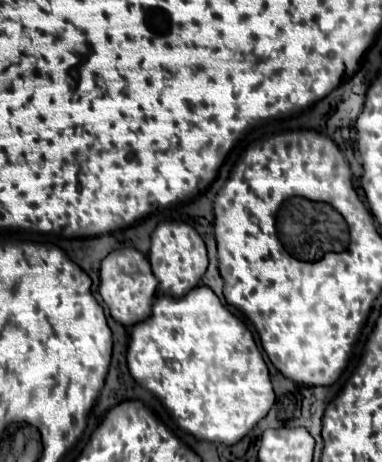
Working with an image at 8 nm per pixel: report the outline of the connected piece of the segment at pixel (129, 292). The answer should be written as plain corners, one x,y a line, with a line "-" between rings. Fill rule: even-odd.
121,248
121,250
113,250
103,262
101,262
101,270
99,270
99,278
101,278
101,286
99,286
99,294
103,298
103,302
107,304
111,316
121,322
123,326
133,326
137,322
141,322
141,318
149,316
153,298
157,294
157,278
151,272
149,260
135,248

